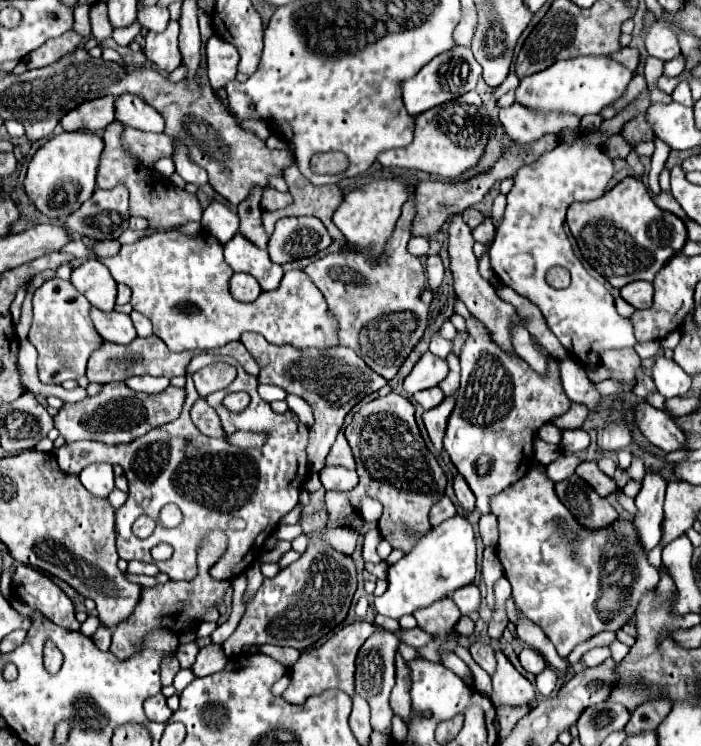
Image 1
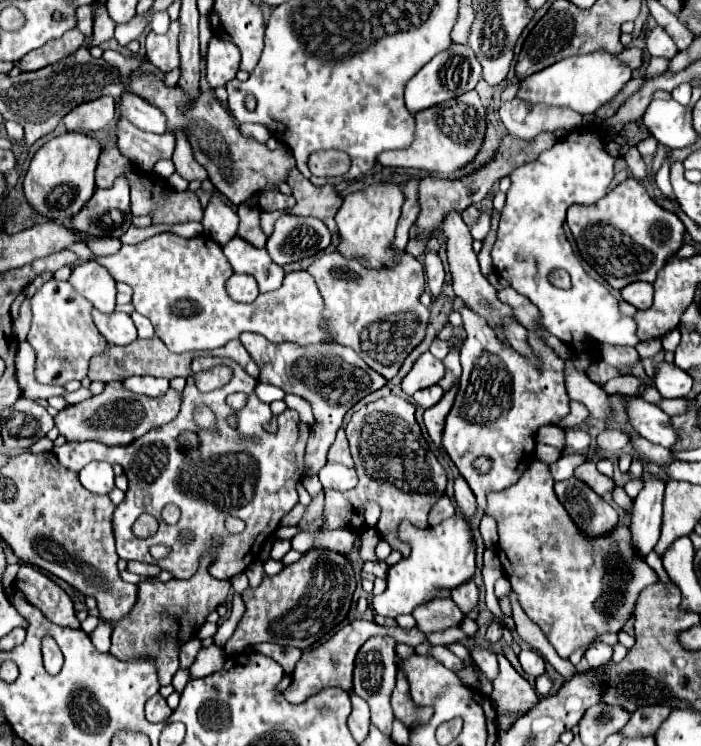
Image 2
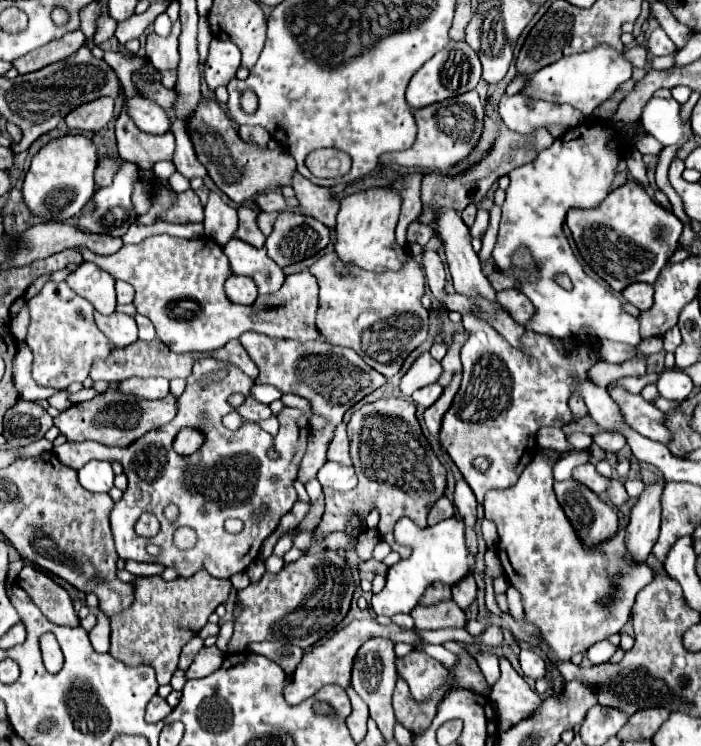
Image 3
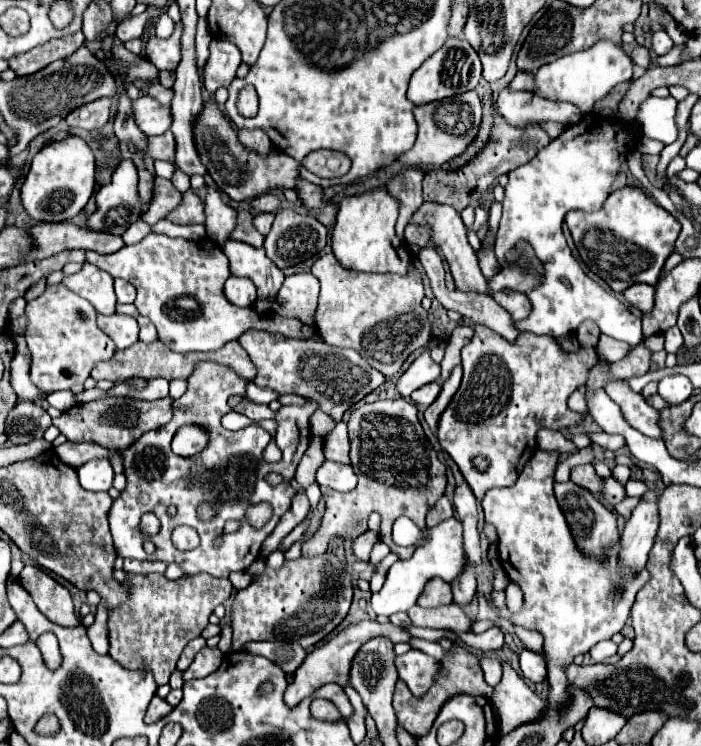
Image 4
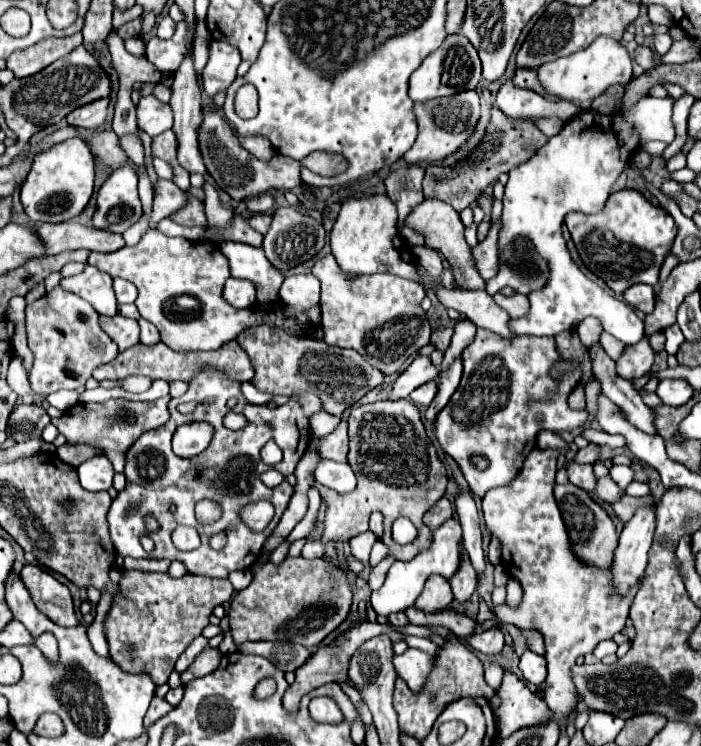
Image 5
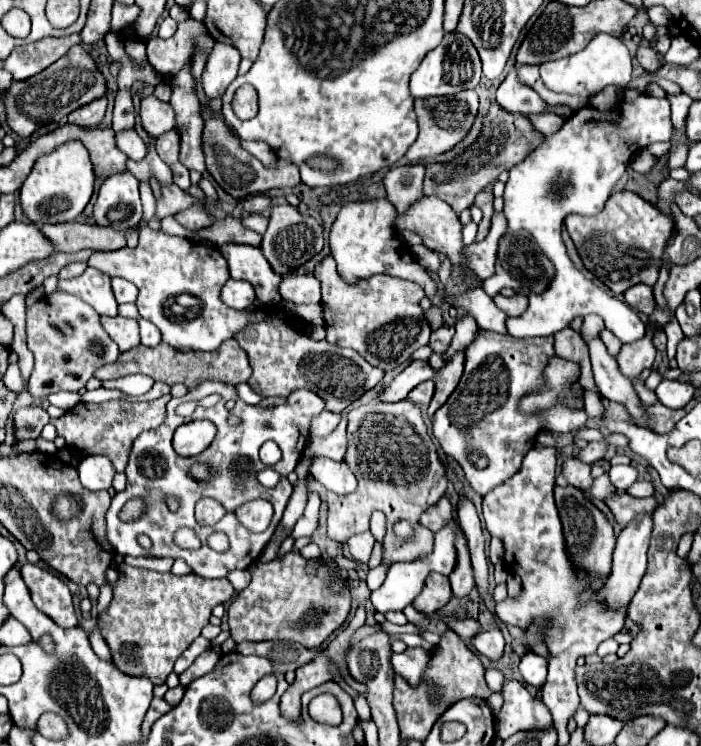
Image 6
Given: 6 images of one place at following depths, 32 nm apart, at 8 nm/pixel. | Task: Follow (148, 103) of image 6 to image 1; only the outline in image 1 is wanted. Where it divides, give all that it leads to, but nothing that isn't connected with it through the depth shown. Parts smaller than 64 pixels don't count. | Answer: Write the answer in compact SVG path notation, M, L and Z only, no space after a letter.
M134 94L116 100L116 120L144 132L164 132L164 116Z

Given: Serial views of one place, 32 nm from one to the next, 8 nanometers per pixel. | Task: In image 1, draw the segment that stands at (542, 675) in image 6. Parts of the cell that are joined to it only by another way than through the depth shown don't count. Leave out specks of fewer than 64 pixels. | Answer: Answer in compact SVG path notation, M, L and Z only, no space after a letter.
M524 648L524 650L518 654L518 658L520 658L522 668L524 668L526 672L534 674L534 676L540 674L540 672L546 668L546 660L544 660L544 656L542 656L540 652L532 650L532 648Z

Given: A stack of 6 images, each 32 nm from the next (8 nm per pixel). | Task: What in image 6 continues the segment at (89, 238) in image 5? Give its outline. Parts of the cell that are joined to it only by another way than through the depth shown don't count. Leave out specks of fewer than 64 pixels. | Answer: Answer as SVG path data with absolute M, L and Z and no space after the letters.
M44 224L42 232L56 246L58 252L78 252L84 248L90 250L120 250L126 246L126 230L114 230L98 224Z

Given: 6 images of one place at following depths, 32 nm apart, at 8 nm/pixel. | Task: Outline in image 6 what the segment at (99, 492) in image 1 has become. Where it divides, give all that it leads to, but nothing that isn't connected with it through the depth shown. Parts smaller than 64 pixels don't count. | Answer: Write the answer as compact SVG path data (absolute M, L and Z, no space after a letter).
M86 456L78 466L80 482L90 490L108 490L116 474L110 458L106 456Z

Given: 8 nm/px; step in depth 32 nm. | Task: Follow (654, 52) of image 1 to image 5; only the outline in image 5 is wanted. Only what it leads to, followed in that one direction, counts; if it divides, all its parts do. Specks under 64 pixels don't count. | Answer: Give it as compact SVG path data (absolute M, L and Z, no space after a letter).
M654 34L654 50L656 54L666 54L672 46L672 38L668 34Z

